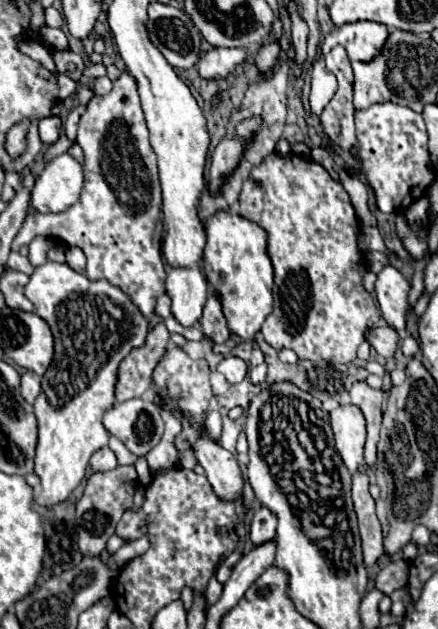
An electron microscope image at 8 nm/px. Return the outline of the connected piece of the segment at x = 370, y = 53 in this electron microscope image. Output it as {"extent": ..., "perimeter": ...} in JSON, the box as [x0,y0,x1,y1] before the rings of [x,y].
{"extent":[321,21,388,61],"perimeter":[[[356,21],[356,23],[346,23],[342,27],[336,27],[327,35],[321,46],[321,55],[324,57],[340,43],[350,61],[372,61],[380,55],[380,49],[384,47],[384,41],[388,39],[388,29],[386,25],[372,23],[372,21]]]}

